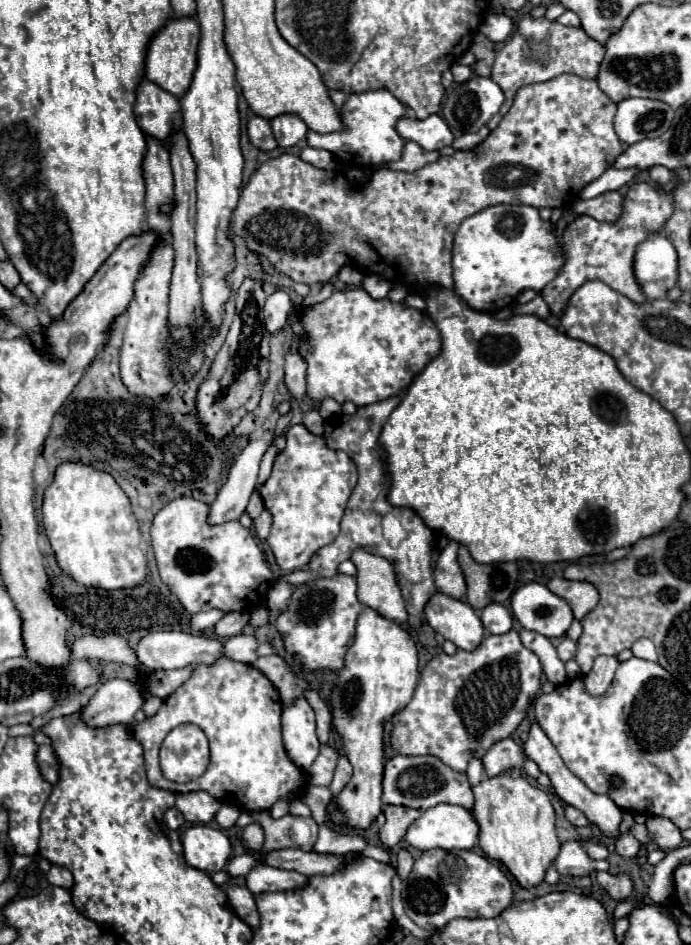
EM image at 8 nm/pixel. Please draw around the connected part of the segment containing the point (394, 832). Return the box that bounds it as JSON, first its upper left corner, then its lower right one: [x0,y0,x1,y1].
[380,805,422,847]

